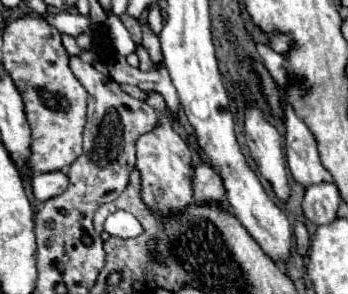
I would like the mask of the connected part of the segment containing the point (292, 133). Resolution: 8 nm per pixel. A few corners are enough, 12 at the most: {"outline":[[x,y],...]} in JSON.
{"outline":[[286,108],[286,160],[304,188],[332,182],[312,132]]}

